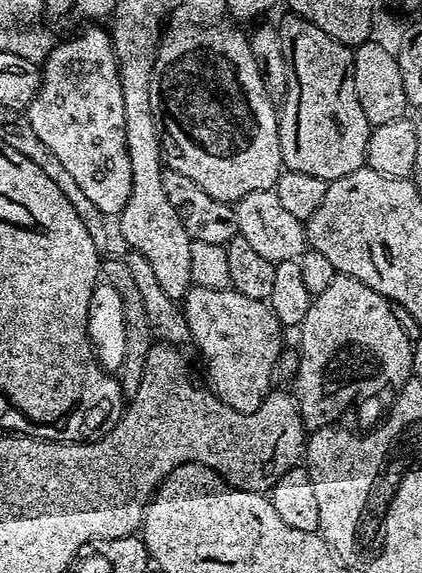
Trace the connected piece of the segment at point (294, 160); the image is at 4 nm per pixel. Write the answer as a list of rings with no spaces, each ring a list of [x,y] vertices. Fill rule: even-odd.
[[[301,16],[286,17],[276,25],[291,73],[283,111],[277,118],[281,163],[290,172],[338,180],[363,167],[371,131],[367,114],[359,106],[359,94],[355,94],[353,48],[323,34],[319,26]]]

